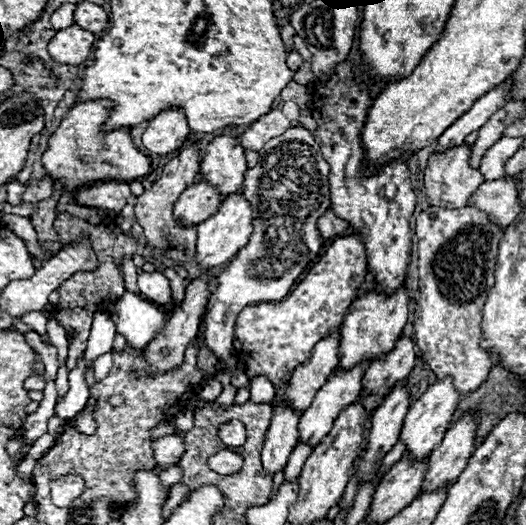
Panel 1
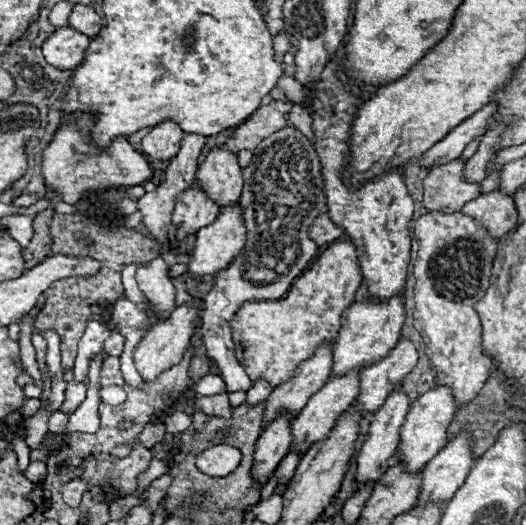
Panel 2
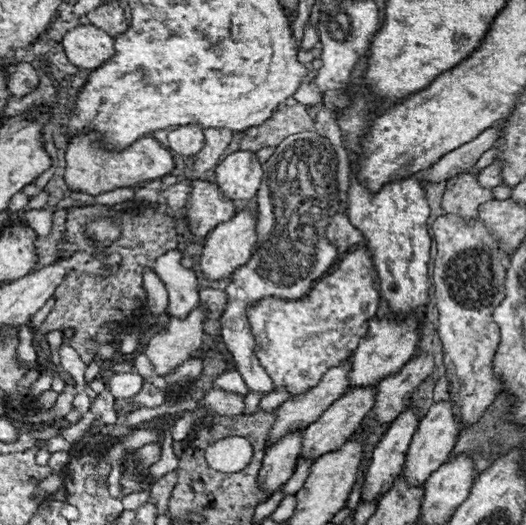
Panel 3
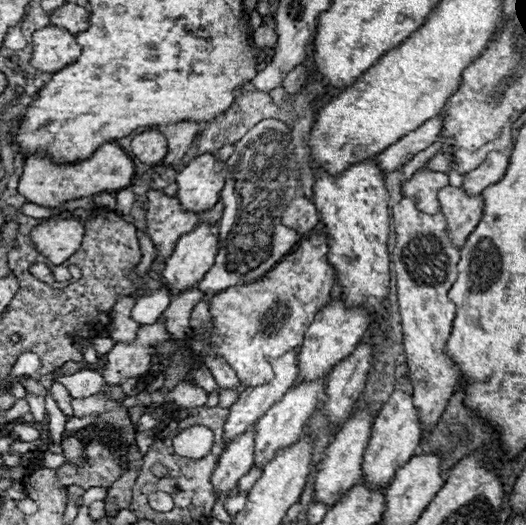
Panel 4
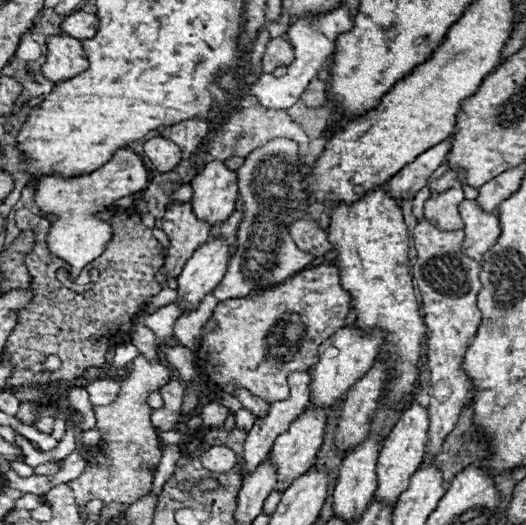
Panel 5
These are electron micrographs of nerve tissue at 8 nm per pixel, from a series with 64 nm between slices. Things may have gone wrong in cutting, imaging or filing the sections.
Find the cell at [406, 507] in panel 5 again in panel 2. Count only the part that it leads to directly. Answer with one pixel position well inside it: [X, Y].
[447, 472]

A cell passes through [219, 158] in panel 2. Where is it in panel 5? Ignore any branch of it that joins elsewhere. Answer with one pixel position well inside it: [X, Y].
[215, 192]

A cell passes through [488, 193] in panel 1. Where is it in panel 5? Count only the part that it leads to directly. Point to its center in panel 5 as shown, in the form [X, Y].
[482, 228]

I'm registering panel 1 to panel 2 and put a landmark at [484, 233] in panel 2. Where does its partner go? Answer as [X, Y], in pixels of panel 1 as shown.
[484, 229]

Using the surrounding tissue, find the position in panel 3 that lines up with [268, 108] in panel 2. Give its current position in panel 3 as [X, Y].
[293, 108]

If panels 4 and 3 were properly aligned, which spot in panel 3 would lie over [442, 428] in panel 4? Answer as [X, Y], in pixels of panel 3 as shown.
[470, 443]

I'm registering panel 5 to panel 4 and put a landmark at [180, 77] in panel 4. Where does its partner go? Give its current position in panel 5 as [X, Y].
[183, 84]

